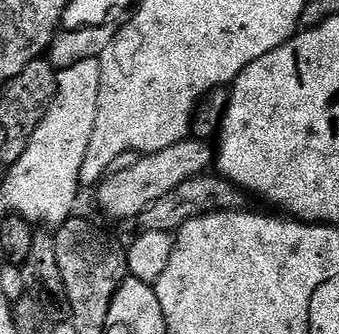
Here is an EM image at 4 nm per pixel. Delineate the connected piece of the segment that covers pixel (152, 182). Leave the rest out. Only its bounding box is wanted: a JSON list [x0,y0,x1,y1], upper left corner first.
[95,139,214,221]

